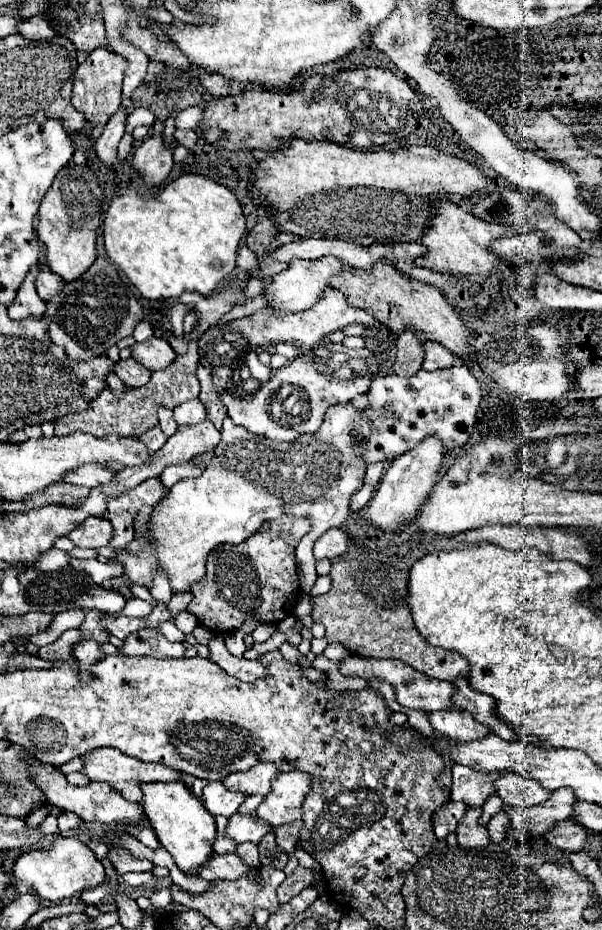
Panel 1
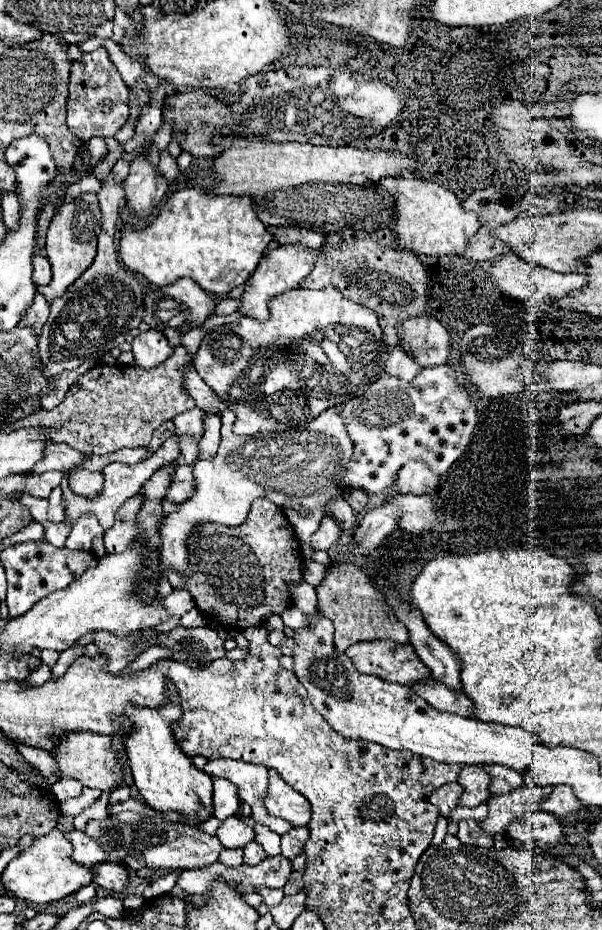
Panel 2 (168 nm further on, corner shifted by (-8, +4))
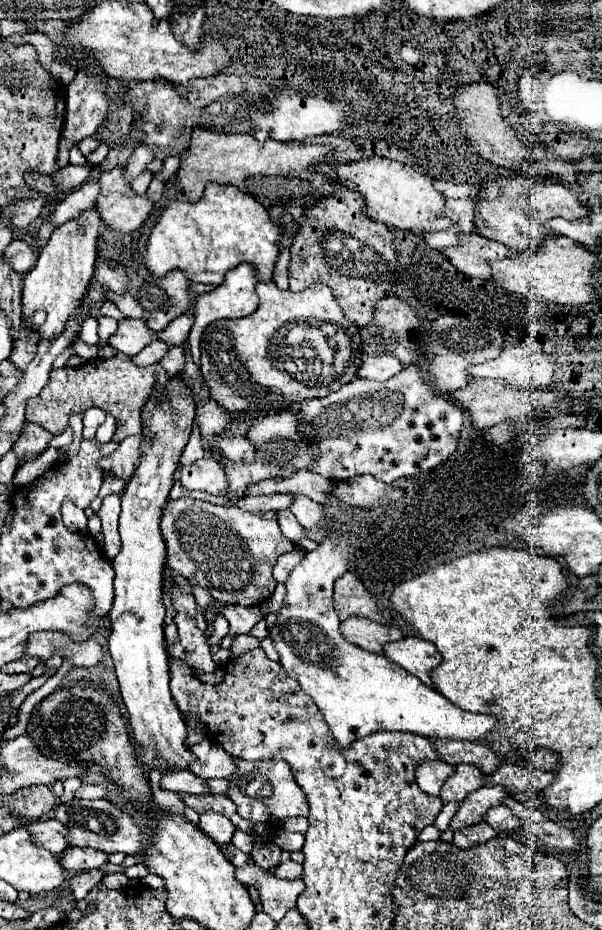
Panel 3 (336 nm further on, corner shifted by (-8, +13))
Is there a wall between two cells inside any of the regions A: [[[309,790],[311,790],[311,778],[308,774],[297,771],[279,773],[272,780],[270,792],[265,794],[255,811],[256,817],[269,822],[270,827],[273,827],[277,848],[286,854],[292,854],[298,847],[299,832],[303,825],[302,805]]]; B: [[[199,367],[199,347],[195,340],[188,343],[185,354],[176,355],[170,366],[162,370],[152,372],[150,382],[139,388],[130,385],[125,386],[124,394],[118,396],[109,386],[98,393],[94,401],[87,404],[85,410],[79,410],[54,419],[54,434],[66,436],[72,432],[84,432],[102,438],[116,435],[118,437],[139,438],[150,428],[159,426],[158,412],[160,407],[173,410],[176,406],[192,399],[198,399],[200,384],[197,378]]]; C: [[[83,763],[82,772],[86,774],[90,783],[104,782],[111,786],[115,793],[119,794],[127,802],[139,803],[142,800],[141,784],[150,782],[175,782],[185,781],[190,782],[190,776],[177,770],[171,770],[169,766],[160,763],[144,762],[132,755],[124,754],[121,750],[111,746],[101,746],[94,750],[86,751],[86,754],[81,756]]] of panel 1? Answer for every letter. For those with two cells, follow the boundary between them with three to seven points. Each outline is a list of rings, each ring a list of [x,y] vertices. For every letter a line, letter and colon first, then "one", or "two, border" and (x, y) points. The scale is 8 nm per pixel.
A: two, border (301, 819), (277, 825), (273, 829)
B: one
C: one

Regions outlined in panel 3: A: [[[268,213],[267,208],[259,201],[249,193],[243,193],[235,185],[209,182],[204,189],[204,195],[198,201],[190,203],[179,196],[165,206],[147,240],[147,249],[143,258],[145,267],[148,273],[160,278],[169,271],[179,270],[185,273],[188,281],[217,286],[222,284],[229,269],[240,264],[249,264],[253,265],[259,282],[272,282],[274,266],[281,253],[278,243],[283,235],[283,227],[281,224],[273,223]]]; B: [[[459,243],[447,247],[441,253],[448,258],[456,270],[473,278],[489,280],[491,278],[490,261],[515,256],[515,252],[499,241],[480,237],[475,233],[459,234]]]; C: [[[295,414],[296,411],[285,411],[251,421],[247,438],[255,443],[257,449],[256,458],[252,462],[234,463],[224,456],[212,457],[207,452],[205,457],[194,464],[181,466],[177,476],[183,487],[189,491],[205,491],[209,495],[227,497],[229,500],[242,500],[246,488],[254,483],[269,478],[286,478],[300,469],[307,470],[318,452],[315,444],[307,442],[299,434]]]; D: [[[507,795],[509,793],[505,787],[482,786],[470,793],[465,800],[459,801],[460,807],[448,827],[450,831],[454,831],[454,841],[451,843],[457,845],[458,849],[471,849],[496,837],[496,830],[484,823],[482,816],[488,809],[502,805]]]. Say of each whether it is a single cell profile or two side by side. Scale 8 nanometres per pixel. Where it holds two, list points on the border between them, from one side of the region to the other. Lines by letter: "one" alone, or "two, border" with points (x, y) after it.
A: one
B: one
C: two, border (213, 457), (222, 466), (225, 473), (228, 482), (227, 496)
D: two, border (482, 821), (460, 827), (454, 832)

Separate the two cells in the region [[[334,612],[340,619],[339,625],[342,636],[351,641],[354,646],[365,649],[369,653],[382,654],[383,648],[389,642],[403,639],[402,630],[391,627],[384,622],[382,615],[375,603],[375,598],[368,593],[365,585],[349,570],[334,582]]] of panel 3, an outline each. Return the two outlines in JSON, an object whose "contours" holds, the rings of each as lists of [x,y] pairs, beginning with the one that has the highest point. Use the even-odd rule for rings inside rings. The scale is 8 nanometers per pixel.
{"contours":[[[[349,570],[334,582],[334,612],[340,621],[348,616],[359,616],[385,624],[375,603],[375,598],[368,593],[365,585]]],[[[348,616],[347,620],[340,623],[339,629],[342,636],[347,641],[351,641],[354,646],[376,654],[382,654],[383,648],[389,642],[404,637],[402,630],[396,627],[359,616]]]]}

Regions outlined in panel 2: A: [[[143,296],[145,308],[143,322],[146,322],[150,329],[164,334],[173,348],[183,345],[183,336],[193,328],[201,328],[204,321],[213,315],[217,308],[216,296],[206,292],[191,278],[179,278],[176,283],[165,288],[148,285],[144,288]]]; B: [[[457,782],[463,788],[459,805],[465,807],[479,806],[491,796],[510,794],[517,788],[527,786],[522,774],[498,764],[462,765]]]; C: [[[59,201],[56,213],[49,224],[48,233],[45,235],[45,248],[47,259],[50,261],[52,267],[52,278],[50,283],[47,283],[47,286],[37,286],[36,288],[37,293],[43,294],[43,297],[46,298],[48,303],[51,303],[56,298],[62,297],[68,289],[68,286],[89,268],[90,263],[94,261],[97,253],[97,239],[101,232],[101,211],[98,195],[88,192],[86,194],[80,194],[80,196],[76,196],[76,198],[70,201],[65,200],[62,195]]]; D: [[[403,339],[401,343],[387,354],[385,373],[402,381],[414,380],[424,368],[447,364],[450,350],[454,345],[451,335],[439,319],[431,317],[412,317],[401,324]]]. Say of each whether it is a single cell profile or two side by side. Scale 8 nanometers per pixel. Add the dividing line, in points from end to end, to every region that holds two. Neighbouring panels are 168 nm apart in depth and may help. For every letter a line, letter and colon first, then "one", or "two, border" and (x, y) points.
A: one
B: two, border (483, 766), (490, 777), (488, 789), (491, 795)
C: one
D: two, border (399, 344), (411, 356), (423, 368)

